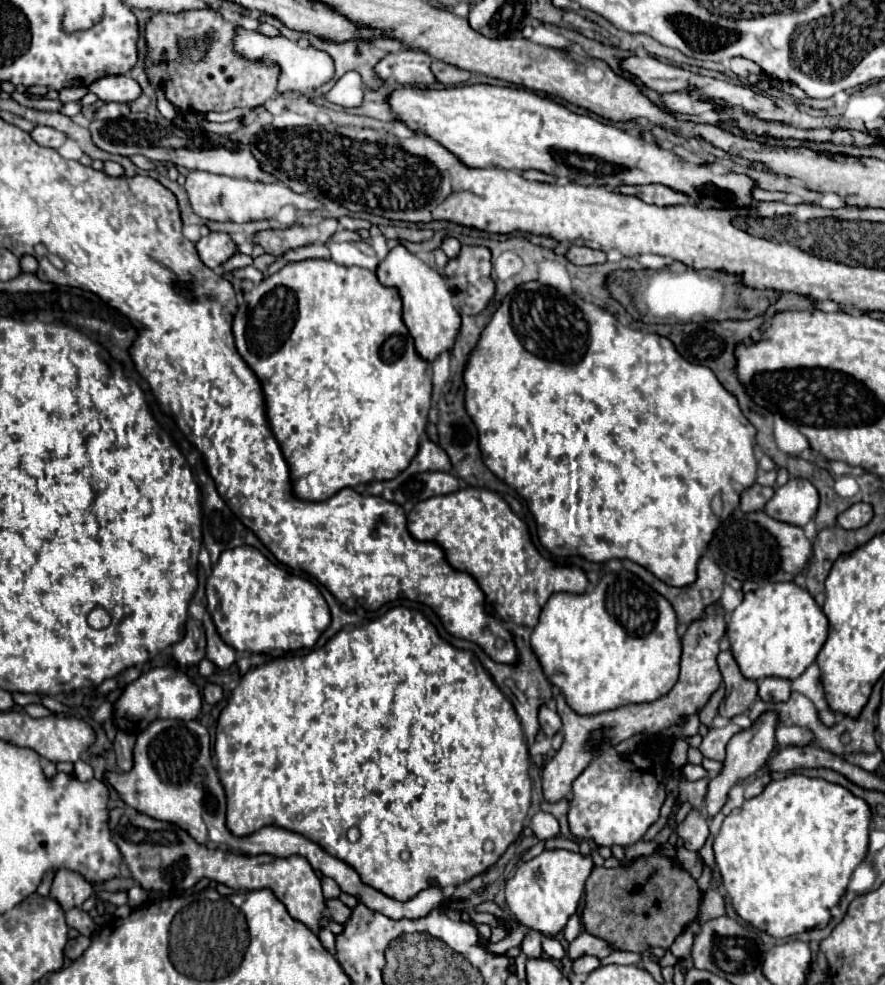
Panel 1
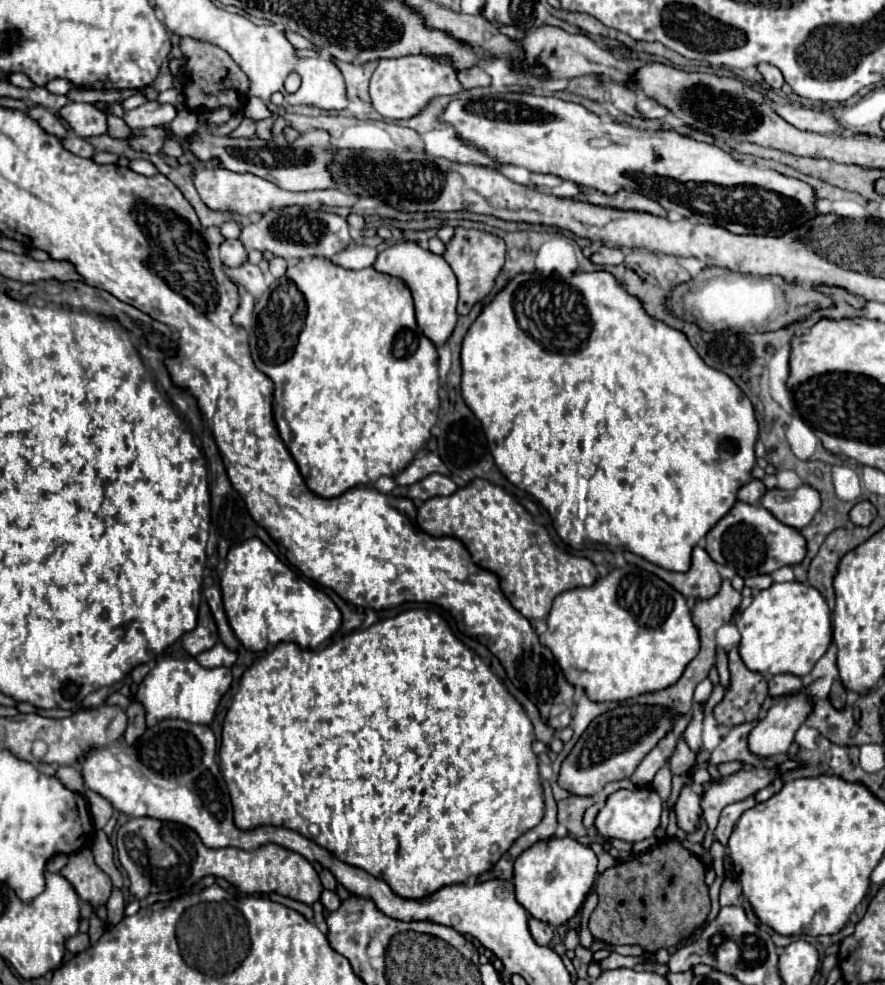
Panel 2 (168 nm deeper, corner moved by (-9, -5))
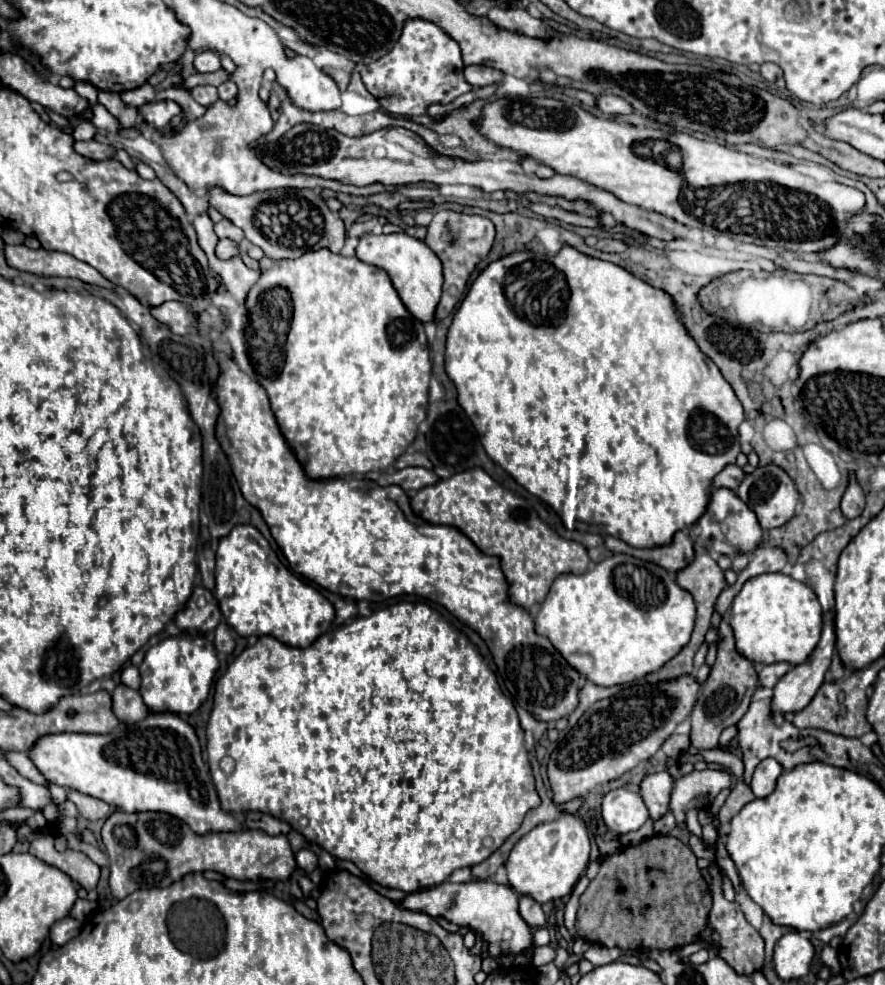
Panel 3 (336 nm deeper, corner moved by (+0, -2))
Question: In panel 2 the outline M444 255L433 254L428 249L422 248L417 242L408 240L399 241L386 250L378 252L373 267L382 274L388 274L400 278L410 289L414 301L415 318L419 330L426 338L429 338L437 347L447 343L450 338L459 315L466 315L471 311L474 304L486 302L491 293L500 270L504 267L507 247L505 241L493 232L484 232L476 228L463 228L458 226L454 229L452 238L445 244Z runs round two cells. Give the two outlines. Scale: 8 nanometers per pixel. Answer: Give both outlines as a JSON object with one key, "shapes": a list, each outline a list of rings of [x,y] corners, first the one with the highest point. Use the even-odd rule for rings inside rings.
{"shapes":[[[[462,226],[454,229],[452,238],[445,246],[444,260],[450,264],[457,278],[459,292],[457,313],[458,315],[466,315],[474,304],[486,302],[500,270],[504,267],[507,247],[503,238],[493,232],[484,232],[484,230],[476,230],[476,228],[463,228]]],[[[399,241],[378,252],[373,267],[382,274],[400,278],[410,289],[419,330],[437,347],[447,343],[458,320],[457,278],[444,257],[422,248],[417,242]]]]}

